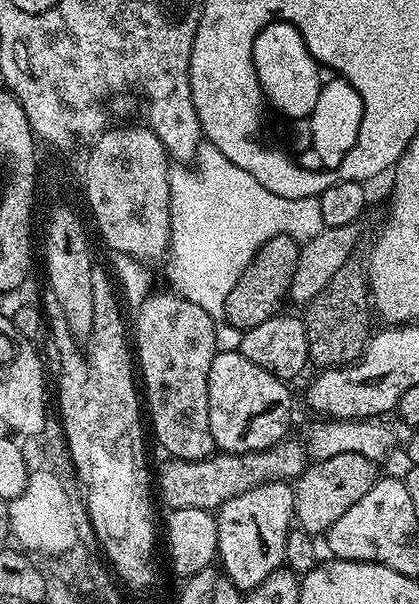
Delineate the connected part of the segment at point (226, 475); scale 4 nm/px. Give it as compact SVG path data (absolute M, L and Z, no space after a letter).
M284 438L279 443L260 452L216 454L204 460L164 459L157 472L157 496L163 499L164 509L189 510L205 508L218 510L229 498L249 490L253 486L268 484L274 480L294 481L307 468L308 449L298 439Z

